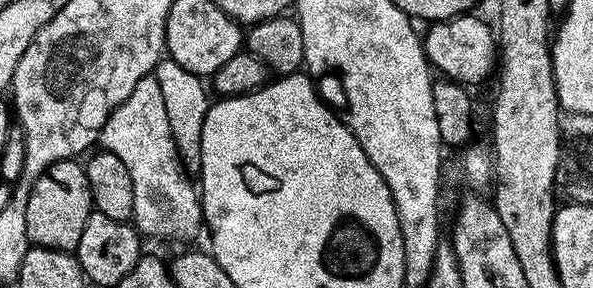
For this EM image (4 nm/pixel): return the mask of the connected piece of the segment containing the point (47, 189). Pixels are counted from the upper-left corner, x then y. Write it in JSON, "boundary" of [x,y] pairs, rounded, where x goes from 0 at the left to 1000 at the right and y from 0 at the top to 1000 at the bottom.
{"boundary":[[[106,552],[54,646],[51,698],[44,698],[44,809],[49,847],[99,872],[126,875],[138,837],[138,795],[157,740],[155,674],[140,576],[128,552]]]}

